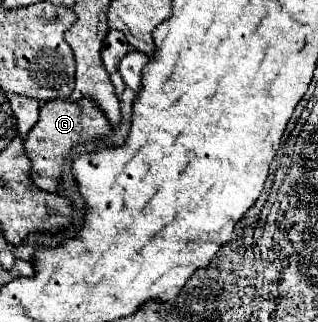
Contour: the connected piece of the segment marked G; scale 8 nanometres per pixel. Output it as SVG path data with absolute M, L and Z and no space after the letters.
M53 99L41 105L39 121L25 137L25 155L31 161L31 179L43 191L55 191L61 181L61 167L65 155L75 147L91 139L103 139L111 133L111 125L99 105L91 99Z

